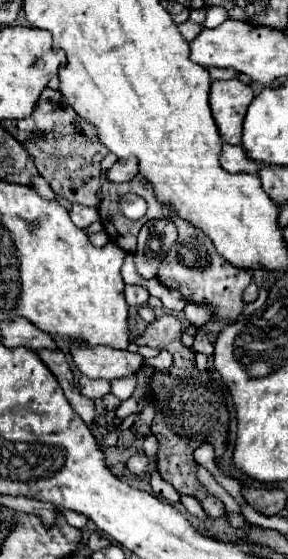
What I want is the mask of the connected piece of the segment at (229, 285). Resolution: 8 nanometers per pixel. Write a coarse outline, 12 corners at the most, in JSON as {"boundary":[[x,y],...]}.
{"boundary":[[200,230],[180,240],[158,268],[166,288],[236,322],[250,272],[230,266]]}

